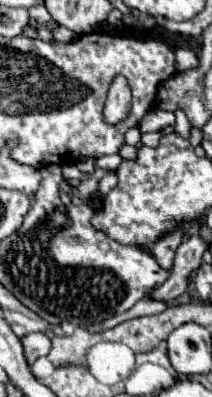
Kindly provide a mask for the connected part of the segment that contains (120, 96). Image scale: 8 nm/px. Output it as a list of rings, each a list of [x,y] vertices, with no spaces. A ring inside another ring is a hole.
[[[117,75],[109,85],[107,101],[103,107],[103,119],[109,125],[117,125],[127,119],[131,111],[131,87],[123,75]]]

